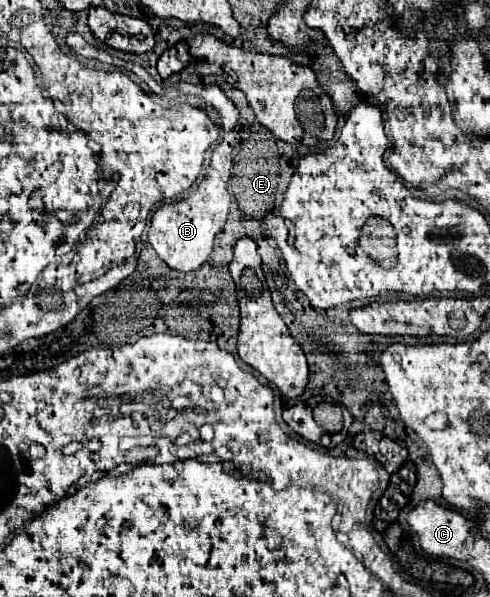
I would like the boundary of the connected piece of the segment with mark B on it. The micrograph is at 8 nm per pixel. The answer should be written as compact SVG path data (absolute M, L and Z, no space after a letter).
M230 142L224 148L222 146L216 148L216 152L212 154L212 164L208 166L206 176L202 178L198 188L178 202L162 204L150 220L148 240L154 246L156 254L172 270L192 272L209 260L214 245L212 240L224 228L224 222L226 222L228 210L230 210L230 200L232 200L232 196L226 188L226 182L230 176L230 156L228 154L230 154Z

